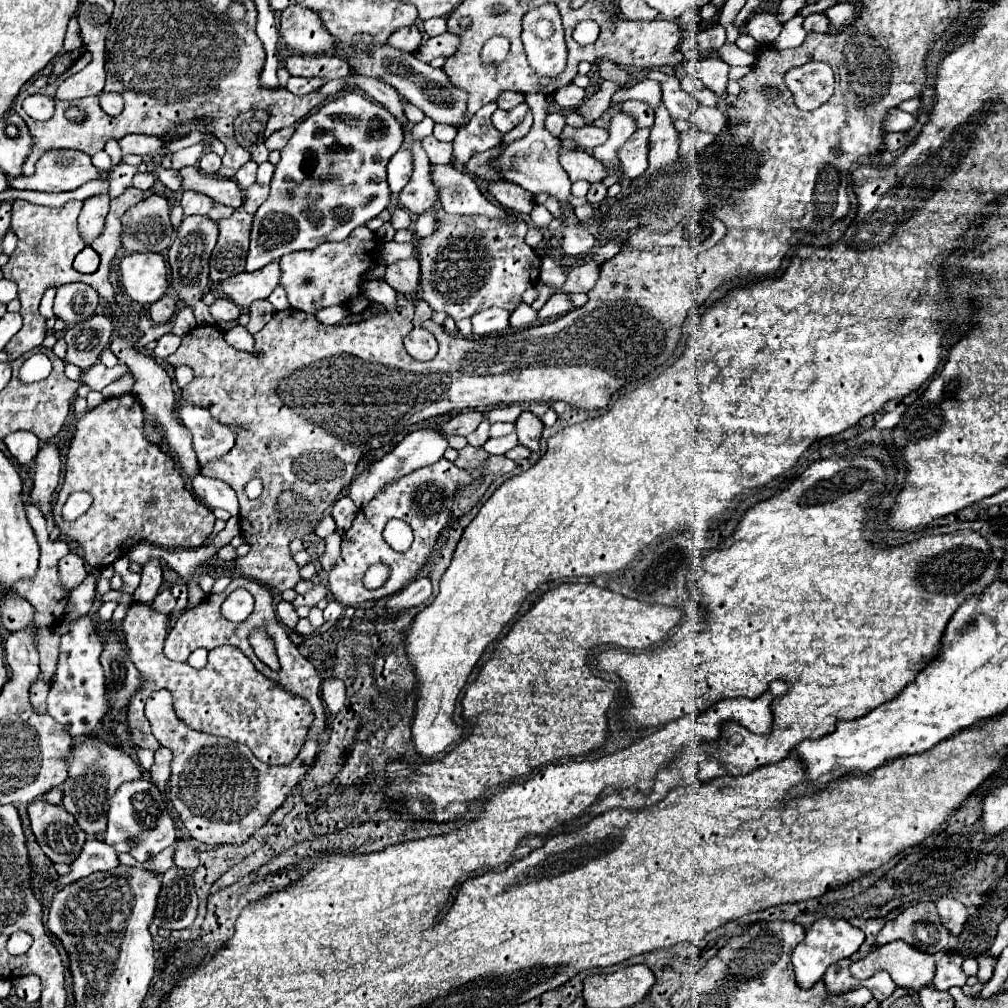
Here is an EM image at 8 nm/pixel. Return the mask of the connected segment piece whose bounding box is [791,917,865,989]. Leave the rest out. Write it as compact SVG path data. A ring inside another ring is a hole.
M823 917L823 919L817 919L809 929L807 929L807 935L803 939L803 943L799 943L795 949L793 949L793 955L791 955L791 961L793 961L793 967L795 967L795 979L797 979L797 985L801 989L809 989L813 987L813 983L817 983L819 979L823 979L823 973L829 965L837 963L839 959L845 959L845 957L851 957L853 953L859 951L859 947L863 945L865 941L865 935L861 929L853 927L849 921L845 919L831 919L831 917Z

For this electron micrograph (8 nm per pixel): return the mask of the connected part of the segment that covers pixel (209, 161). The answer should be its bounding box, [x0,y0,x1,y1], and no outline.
[199,151,221,175]

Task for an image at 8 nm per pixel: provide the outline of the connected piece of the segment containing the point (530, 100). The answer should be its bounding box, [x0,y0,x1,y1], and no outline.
[495,93,573,213]

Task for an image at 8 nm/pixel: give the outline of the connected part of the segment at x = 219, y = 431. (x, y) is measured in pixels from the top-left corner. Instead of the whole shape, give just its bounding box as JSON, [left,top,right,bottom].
[177,401,235,467]

